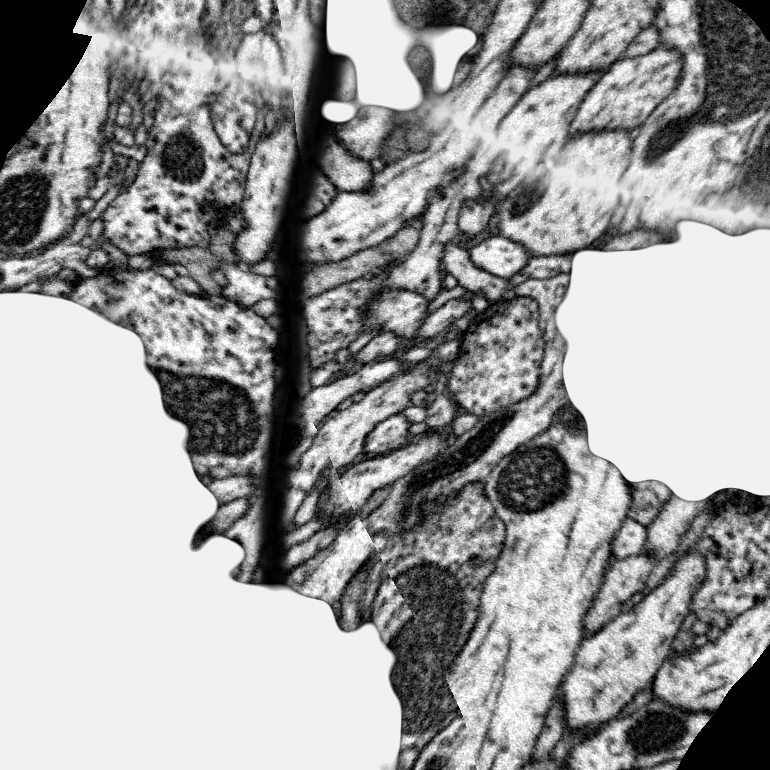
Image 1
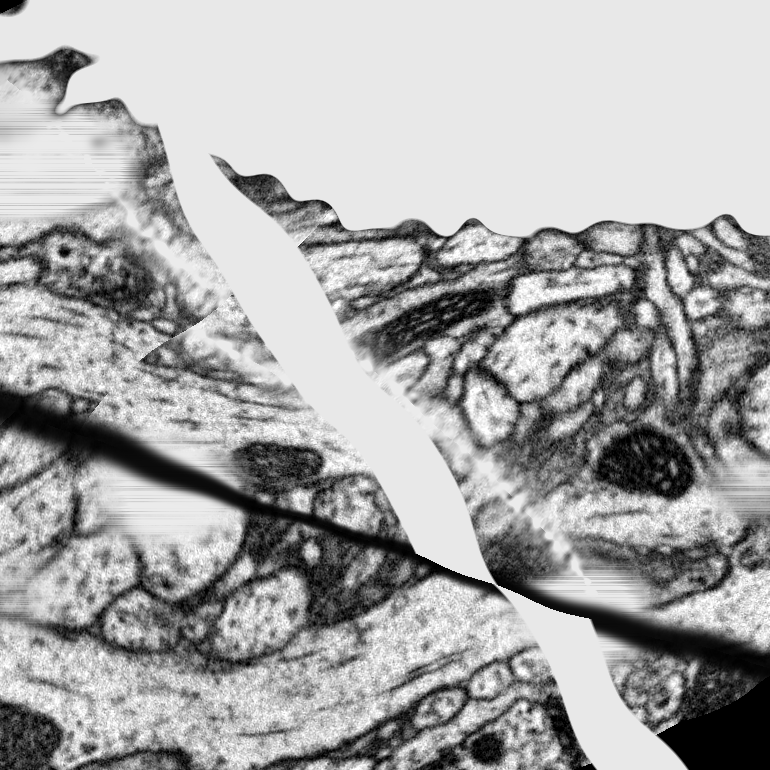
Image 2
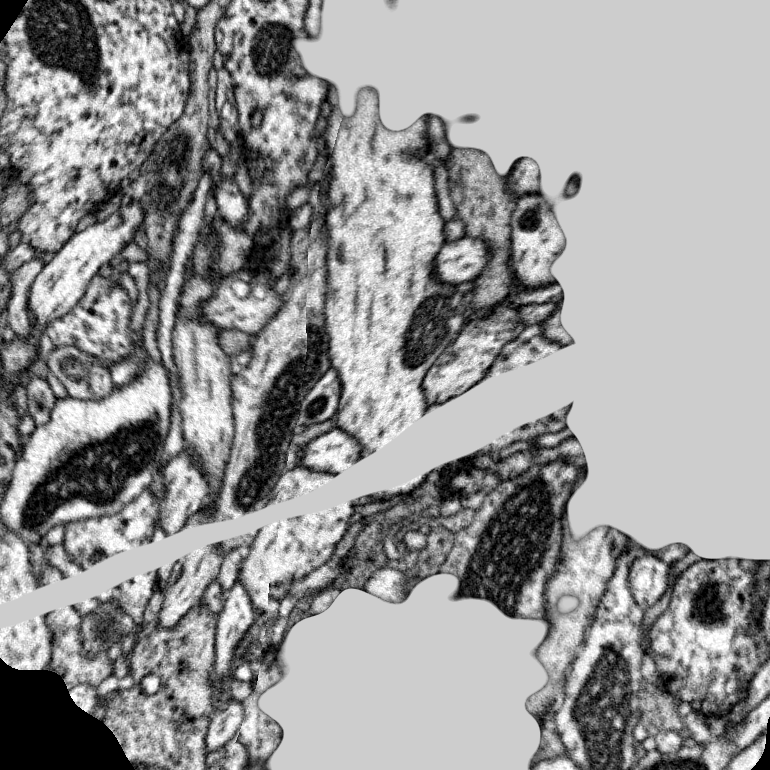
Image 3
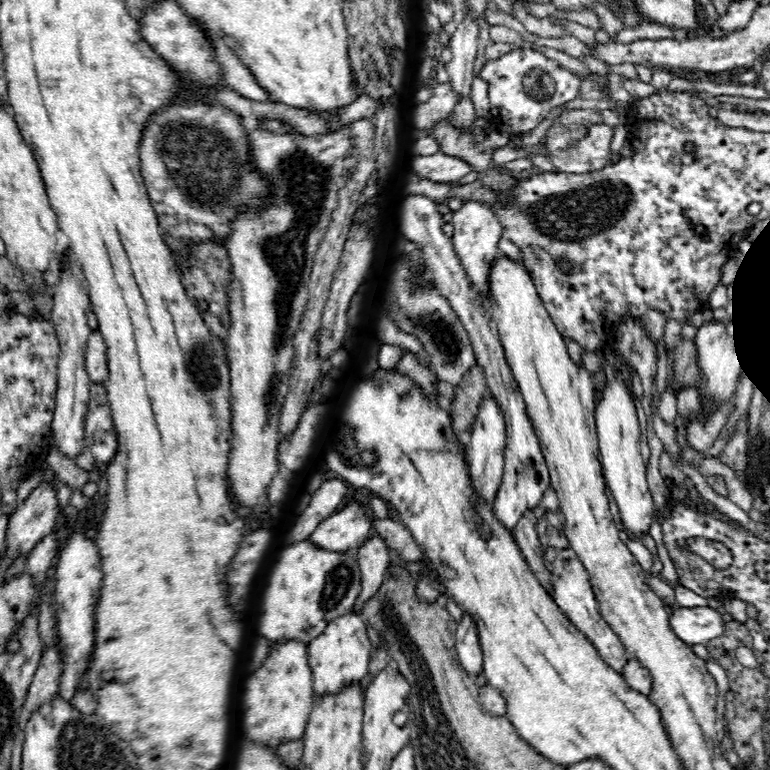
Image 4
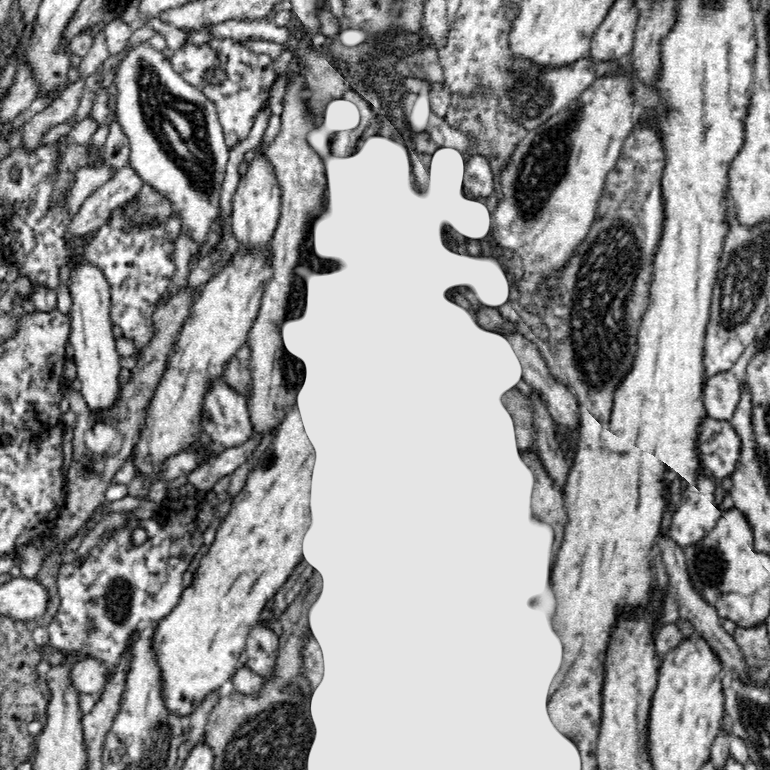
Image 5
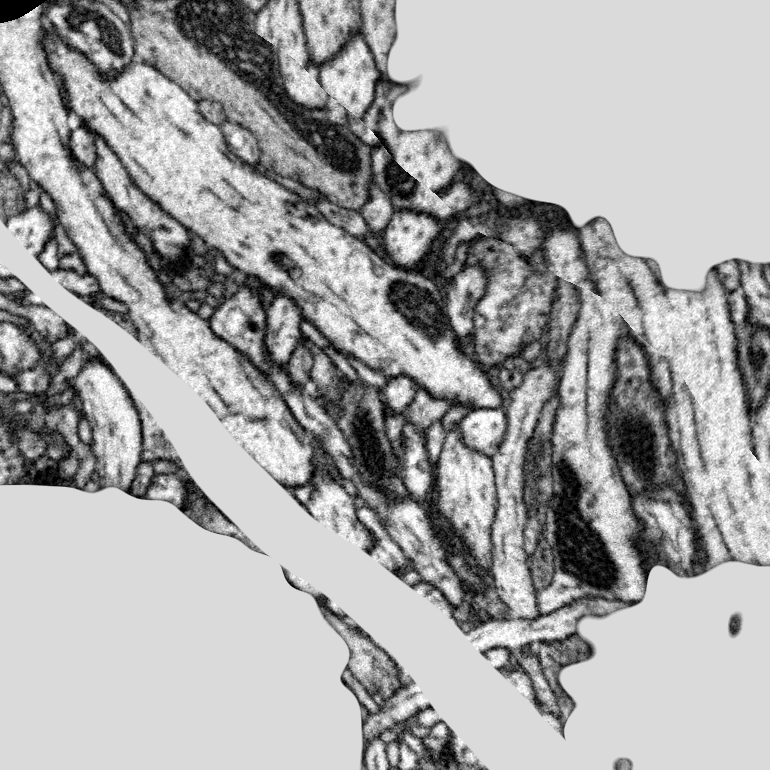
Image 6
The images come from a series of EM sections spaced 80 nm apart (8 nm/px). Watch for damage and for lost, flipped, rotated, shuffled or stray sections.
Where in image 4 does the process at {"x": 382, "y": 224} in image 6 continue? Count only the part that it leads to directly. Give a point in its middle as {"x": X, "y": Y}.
{"x": 374, "y": 557}

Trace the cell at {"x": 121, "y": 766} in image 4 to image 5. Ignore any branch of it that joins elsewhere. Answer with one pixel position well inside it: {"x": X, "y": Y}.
{"x": 688, "y": 704}

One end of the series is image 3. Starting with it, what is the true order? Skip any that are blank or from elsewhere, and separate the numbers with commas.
3, 5, 2, 6, 4, 1

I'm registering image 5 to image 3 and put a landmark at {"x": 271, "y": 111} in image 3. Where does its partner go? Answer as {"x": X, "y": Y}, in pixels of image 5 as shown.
{"x": 151, "y": 551}

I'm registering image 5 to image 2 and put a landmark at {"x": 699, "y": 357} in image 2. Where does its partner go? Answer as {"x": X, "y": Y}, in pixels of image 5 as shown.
{"x": 472, "y": 112}

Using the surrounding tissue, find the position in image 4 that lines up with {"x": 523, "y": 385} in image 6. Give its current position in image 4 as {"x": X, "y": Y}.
{"x": 328, "y": 351}

